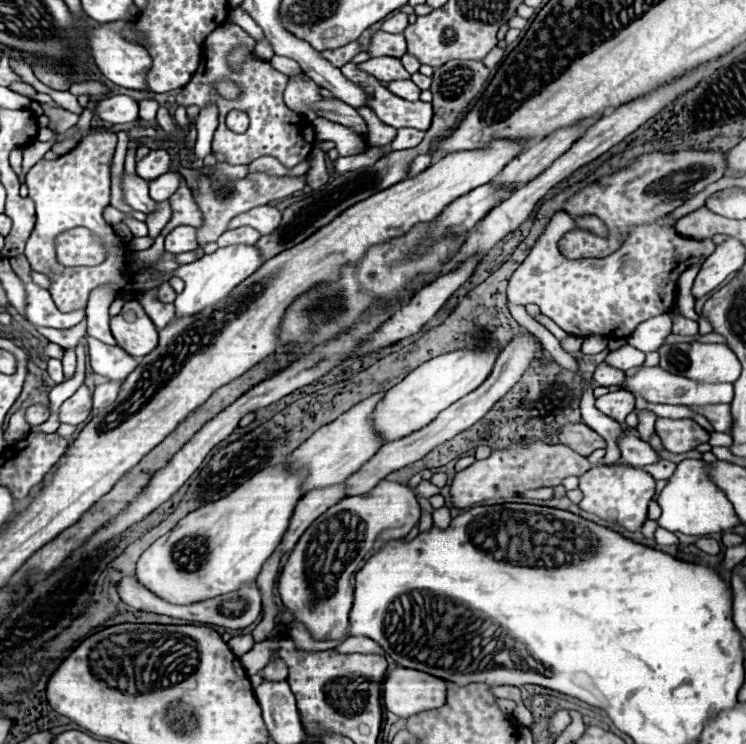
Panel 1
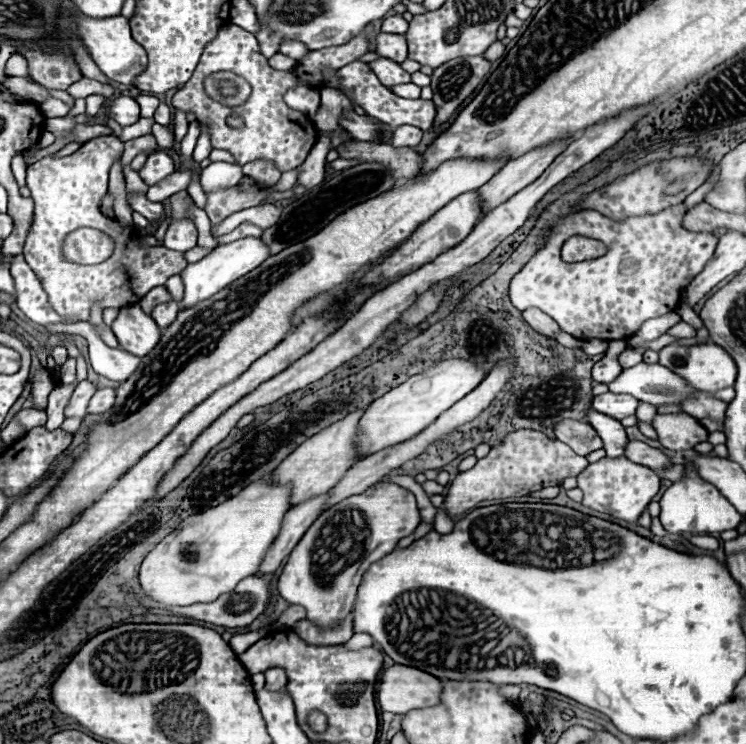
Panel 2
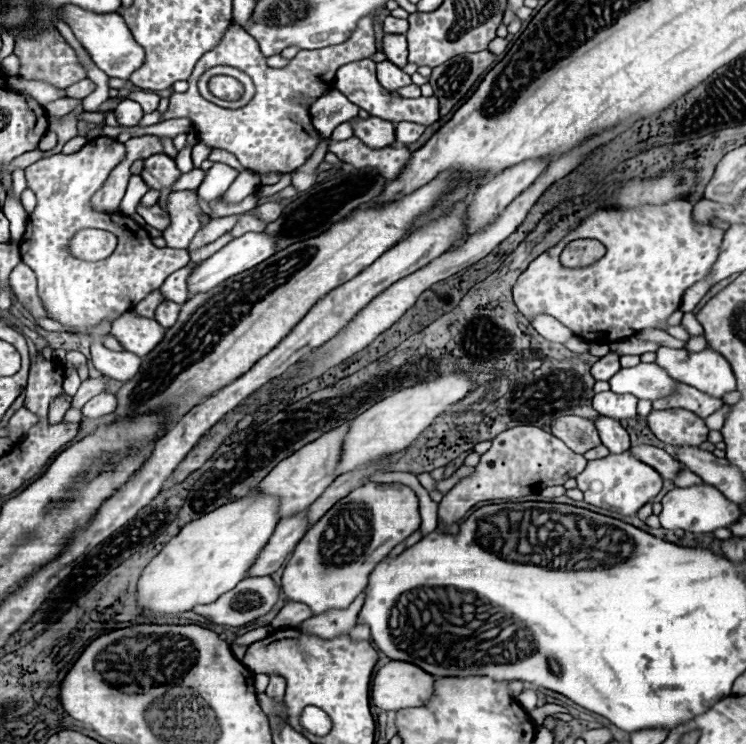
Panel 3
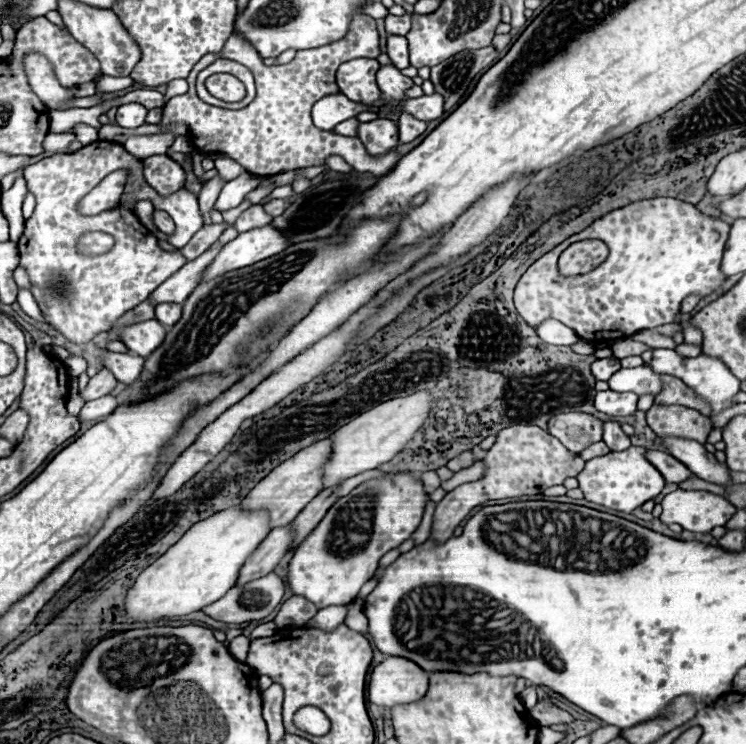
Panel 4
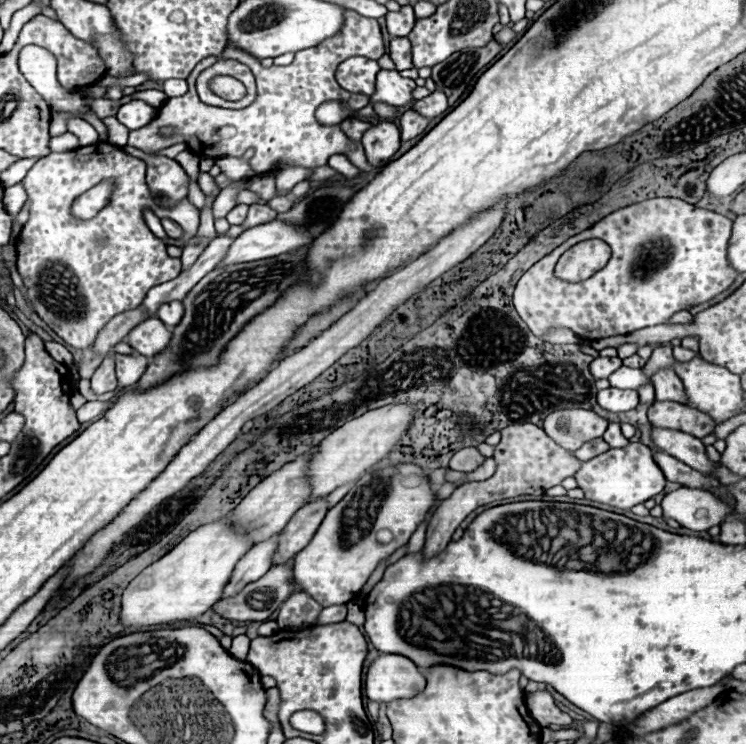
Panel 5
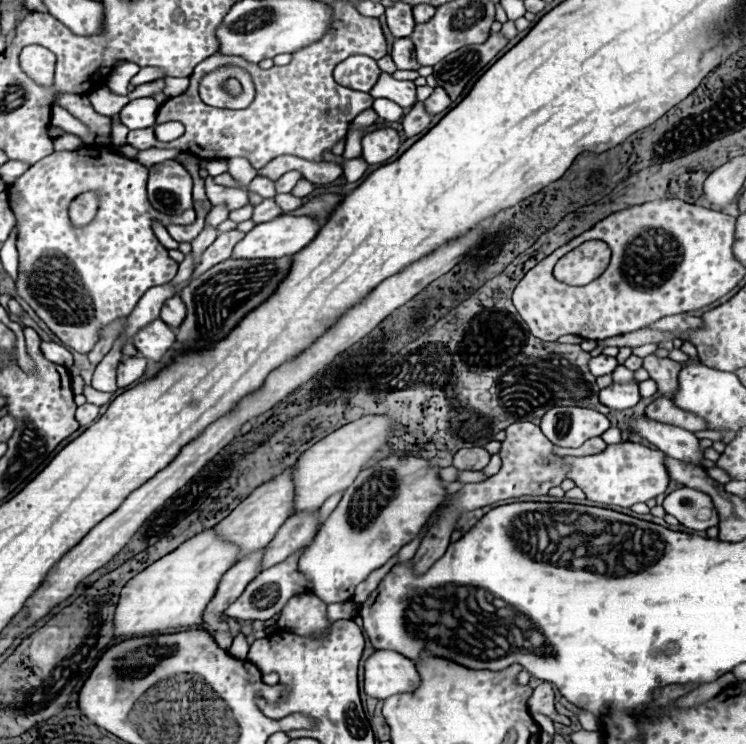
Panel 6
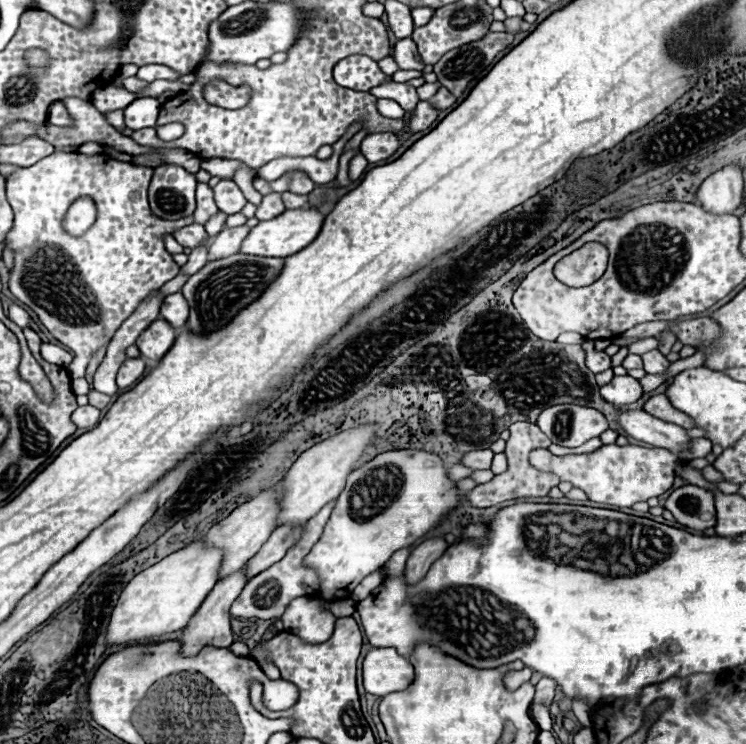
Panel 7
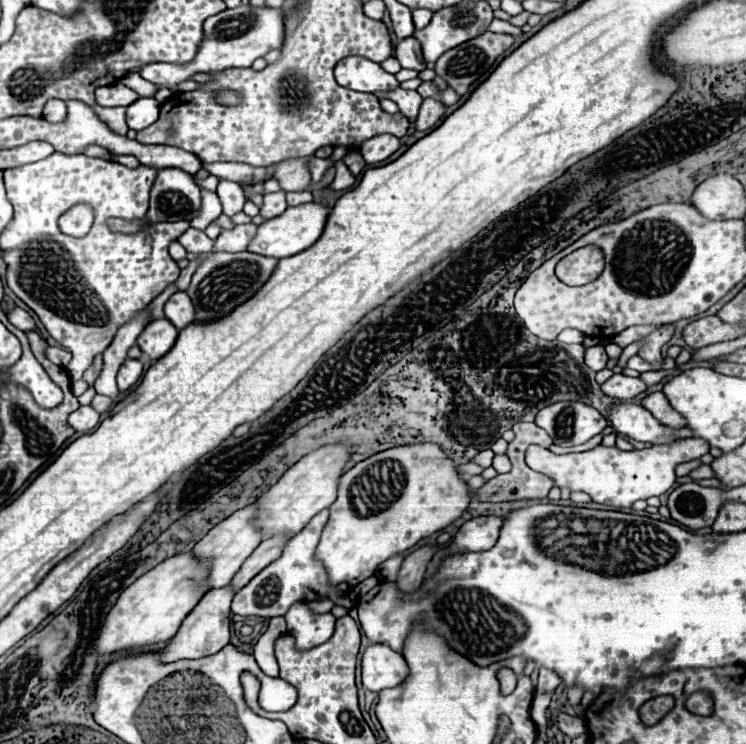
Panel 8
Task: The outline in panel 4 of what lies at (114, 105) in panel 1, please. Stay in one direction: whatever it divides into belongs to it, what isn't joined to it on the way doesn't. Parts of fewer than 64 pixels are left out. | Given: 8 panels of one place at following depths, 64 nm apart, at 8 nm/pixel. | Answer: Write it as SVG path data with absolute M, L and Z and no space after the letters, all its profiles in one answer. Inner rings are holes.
M138 102L122 104L118 108L118 114L116 114L116 124L124 126L124 128L138 128L144 124L146 114L148 114L148 110Z

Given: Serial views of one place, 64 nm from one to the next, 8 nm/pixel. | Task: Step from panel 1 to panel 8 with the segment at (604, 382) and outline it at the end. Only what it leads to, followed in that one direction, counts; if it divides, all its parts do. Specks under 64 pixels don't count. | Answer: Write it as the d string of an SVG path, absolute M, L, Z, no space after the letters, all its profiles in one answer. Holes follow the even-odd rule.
M604 346L586 348L586 366L590 366L594 372L604 370L606 362L608 362L608 354L604 352Z

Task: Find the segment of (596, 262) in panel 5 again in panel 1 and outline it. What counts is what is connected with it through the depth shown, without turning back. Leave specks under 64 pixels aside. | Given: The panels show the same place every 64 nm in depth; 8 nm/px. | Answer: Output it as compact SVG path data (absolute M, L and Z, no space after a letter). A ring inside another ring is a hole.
M680 150L680 152L646 152L636 156L626 168L616 170L610 176L602 176L598 182L588 184L572 198L564 202L564 212L568 214L594 214L606 228L608 236L596 236L588 230L574 228L564 238L560 238L558 248L566 258L604 258L618 250L624 238L634 226L652 224L658 218L670 214L682 206L690 196L702 192L712 182L720 180L728 170L726 154L712 150Z

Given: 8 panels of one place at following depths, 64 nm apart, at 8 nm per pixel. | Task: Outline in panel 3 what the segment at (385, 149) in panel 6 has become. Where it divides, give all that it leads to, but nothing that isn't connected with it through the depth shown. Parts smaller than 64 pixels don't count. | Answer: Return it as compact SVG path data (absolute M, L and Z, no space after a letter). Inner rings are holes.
M358 118L348 120L352 124L354 136L360 138L370 148L384 148L394 144L394 126L390 122L382 122L380 118Z

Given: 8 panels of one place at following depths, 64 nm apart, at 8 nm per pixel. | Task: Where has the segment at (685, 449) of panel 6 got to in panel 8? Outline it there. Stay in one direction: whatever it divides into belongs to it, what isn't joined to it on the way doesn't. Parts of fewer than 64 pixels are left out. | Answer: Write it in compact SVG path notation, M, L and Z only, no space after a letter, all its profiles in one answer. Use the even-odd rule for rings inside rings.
M618 404L618 406L612 406L610 410L610 424L614 428L616 434L622 434L626 438L634 438L638 442L648 442L648 444L672 444L674 440L680 440L676 438L676 430L670 430L668 426L662 426L648 410L644 410L642 406L636 406L636 404Z

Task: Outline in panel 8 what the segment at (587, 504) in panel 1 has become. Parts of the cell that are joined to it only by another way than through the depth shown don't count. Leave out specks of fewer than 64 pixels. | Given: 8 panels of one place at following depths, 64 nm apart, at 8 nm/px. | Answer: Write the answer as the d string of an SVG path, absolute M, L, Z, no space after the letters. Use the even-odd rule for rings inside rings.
M686 438L674 444L662 444L644 450L598 446L580 454L552 454L546 448L530 446L526 452L526 462L532 470L550 476L558 488L568 486L572 492L586 492L598 504L630 508L638 500L648 500L668 492L674 484L674 468L682 462L702 458L708 452L710 446L702 438Z

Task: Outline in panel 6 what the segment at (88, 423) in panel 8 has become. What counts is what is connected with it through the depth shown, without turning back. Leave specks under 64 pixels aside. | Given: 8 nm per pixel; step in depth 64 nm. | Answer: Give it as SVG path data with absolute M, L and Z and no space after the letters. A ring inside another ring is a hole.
M82 404L76 410L76 420L80 426L94 424L98 416L100 416L100 406L96 406L96 404Z

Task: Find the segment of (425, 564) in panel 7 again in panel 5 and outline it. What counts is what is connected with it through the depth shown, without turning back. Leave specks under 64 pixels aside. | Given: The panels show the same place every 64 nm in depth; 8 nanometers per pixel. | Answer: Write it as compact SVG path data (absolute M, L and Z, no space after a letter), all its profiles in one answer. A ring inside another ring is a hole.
M512 424L502 430L502 440L494 448L492 454L496 462L496 472L488 480L482 482L468 482L464 486L458 486L450 498L442 500L436 512L430 518L428 532L426 532L426 544L422 552L426 556L436 556L436 552L442 552L448 542L452 540L454 530L460 526L460 522L478 506L494 502L494 500L504 500L504 498L514 498L522 494L544 494L548 488L558 486L564 478L570 478L580 470L580 460L572 456L568 450L552 442L542 428L536 424Z

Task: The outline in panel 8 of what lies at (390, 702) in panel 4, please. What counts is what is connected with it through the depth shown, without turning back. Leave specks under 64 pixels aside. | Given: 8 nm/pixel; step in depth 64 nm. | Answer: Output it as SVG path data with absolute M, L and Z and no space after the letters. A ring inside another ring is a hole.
M370 644L362 656L362 684L370 692L400 686L408 672L404 656L384 644Z

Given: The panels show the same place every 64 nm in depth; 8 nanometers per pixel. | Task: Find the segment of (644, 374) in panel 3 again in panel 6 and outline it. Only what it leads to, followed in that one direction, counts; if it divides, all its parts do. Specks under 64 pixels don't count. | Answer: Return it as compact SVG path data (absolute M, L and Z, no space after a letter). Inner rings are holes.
M618 366L612 372L612 382L614 384L628 384L628 382L638 382L634 376L634 370L626 370L626 366Z

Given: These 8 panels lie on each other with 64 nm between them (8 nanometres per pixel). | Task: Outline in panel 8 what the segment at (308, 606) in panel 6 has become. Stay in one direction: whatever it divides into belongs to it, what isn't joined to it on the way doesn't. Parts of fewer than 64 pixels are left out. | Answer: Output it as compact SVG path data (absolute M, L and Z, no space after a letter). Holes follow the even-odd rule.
M302 600L290 606L286 612L286 624L288 624L288 634L296 638L296 646L300 650L314 648L322 642L326 642L334 634L334 622L336 618L328 614L314 614L308 604Z

